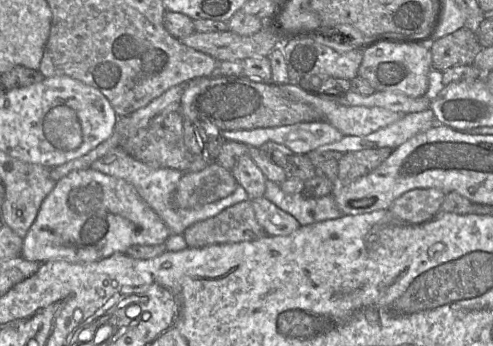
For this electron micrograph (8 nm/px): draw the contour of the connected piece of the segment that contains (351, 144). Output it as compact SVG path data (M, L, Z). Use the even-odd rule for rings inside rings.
M428 108L424 111L404 115L398 121L381 128L368 135L343 136L340 141L326 144L316 151L336 151L341 154L390 147L396 149L418 133L425 132L435 125L443 125L436 122L434 112Z

